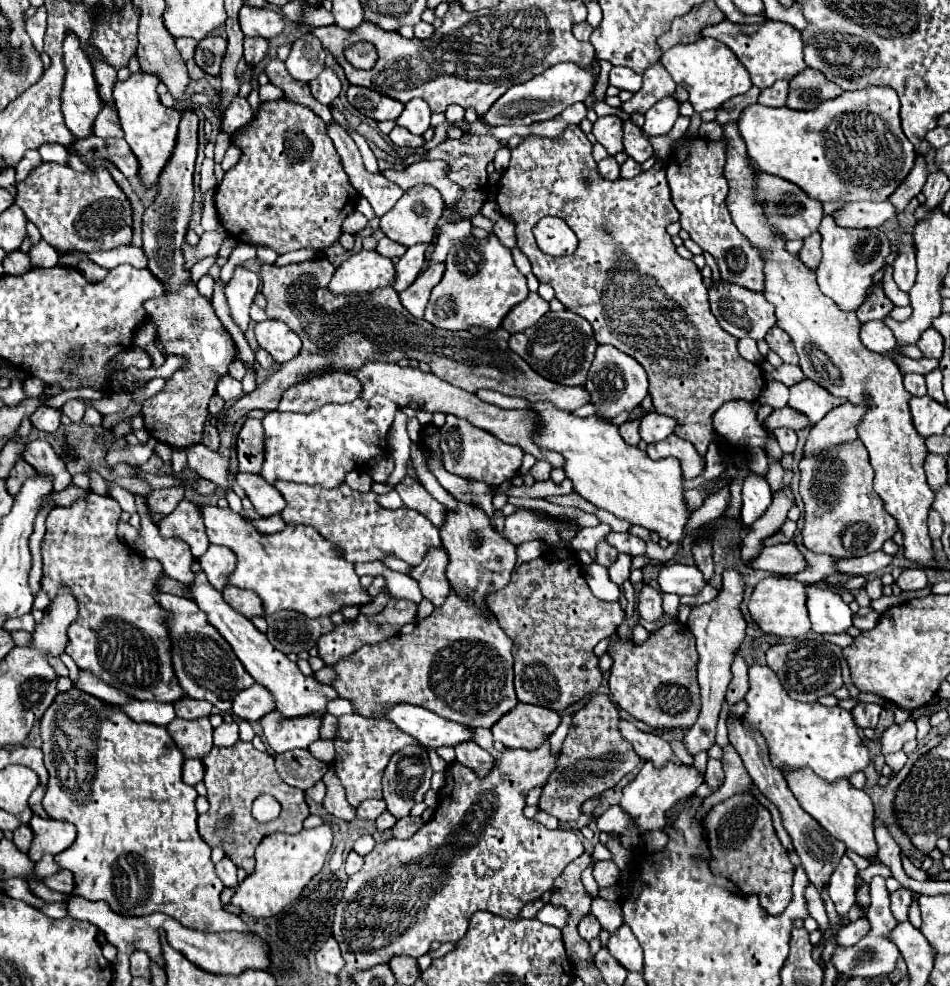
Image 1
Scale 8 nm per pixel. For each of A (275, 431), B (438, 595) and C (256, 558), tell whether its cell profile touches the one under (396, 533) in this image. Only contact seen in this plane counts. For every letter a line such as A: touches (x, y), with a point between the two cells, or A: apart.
A: touches (307, 483)
B: touches (426, 556)
C: touches (325, 538)

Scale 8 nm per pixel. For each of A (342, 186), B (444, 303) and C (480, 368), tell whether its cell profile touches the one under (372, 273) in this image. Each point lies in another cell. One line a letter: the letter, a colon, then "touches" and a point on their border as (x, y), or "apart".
A: apart
B: apart
C: touches (352, 292)

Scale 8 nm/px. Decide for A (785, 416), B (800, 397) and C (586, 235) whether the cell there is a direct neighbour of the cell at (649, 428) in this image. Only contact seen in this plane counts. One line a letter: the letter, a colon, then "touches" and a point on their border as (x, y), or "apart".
A: apart
B: apart
C: touches (667, 416)

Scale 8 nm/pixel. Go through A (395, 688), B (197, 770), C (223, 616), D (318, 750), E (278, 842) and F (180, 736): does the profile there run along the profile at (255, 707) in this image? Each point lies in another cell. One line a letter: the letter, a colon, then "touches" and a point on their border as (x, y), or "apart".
A: apart
B: apart
C: touches (268, 693)
D: apart
E: apart
F: apart

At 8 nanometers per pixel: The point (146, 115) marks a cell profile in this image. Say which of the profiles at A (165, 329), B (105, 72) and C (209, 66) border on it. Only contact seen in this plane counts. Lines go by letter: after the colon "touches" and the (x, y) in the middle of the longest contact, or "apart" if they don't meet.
A: touches (172, 152)
B: touches (112, 94)
C: apart

